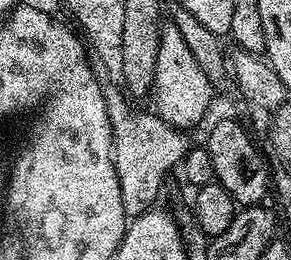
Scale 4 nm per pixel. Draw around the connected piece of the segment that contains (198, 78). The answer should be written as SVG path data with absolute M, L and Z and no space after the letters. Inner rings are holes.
M164 23L160 26L160 42L158 43L158 59L154 67L154 83L150 94L151 100L156 100L154 112L167 125L188 131L188 128L199 126L203 116L211 107L212 87L205 72L186 47L186 42L174 24Z

